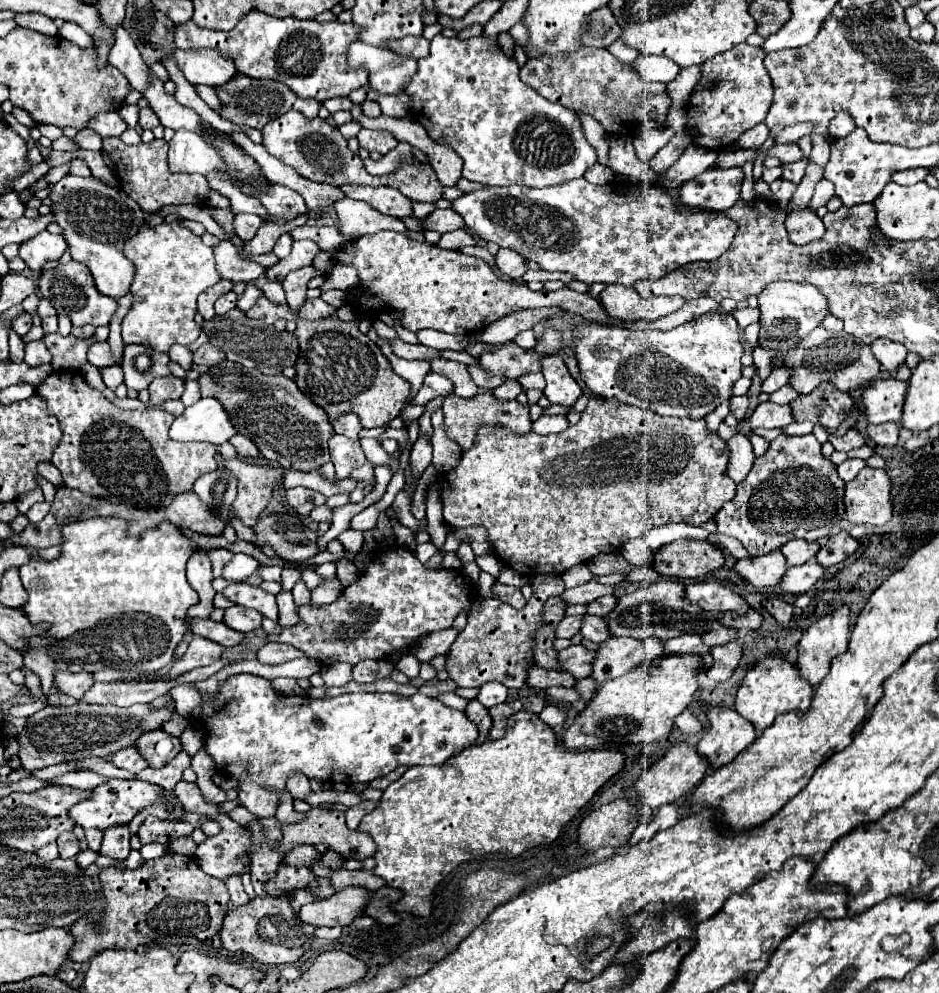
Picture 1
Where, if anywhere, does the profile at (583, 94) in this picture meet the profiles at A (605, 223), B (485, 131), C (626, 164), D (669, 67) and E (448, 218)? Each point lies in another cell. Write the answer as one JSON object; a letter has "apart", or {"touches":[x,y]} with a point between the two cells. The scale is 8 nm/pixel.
{"A":"apart","B":{"touches":[542,95]},"C":{"touches":[618,134]},"D":{"touches":[650,81]},"E":"apart"}

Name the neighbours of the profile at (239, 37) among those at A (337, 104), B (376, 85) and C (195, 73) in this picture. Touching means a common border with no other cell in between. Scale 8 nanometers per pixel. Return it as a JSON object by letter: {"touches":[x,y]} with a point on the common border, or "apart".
{"A":{"touches":[334,97]},"B":{"touches":[355,68]},"C":{"touches":[211,49]}}

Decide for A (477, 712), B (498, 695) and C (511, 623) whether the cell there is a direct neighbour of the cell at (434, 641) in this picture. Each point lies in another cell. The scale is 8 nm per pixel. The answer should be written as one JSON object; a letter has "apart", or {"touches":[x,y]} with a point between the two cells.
{"A":"apart","B":"apart","C":{"touches":[453,644]}}

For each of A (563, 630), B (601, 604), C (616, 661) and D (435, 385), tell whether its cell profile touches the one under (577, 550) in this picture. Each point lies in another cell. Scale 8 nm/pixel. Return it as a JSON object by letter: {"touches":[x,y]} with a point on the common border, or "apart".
{"A":"apart","B":"apart","C":"apart","D":"apart"}

